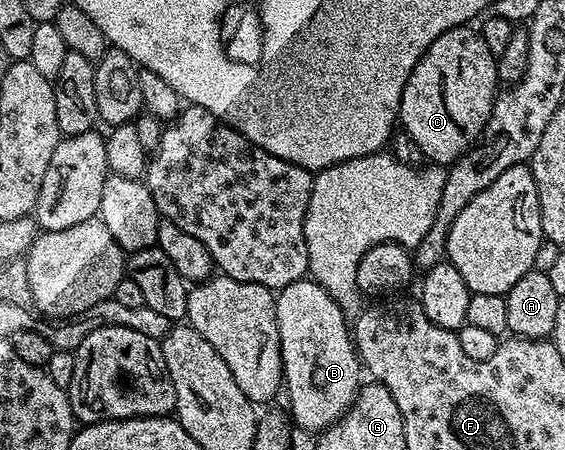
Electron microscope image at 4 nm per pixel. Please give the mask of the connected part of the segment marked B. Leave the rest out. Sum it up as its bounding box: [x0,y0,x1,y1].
[275,278,361,434]

